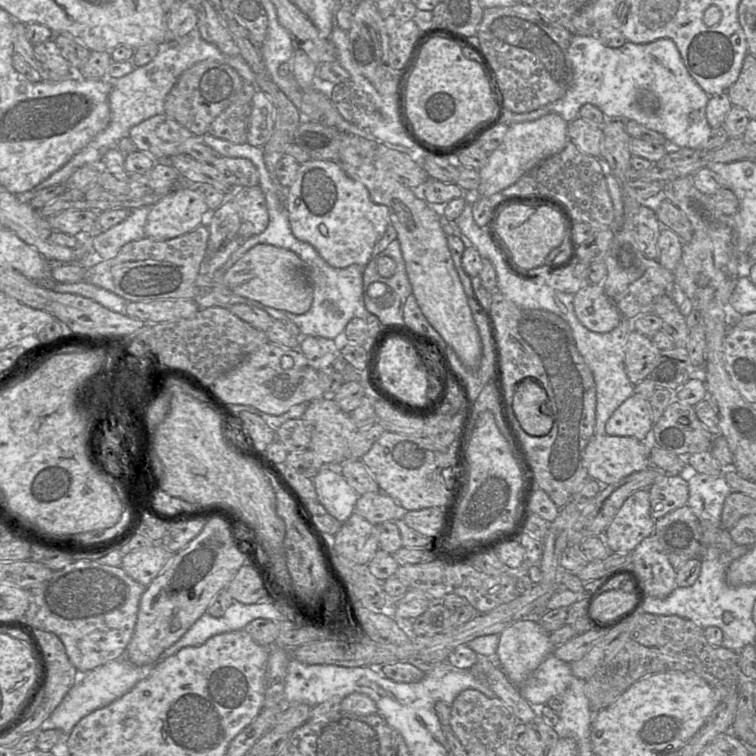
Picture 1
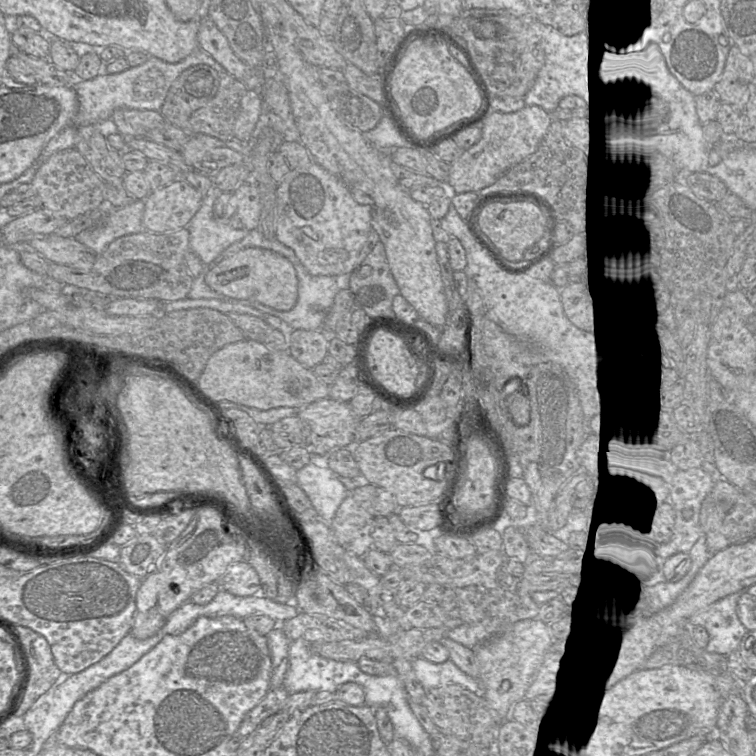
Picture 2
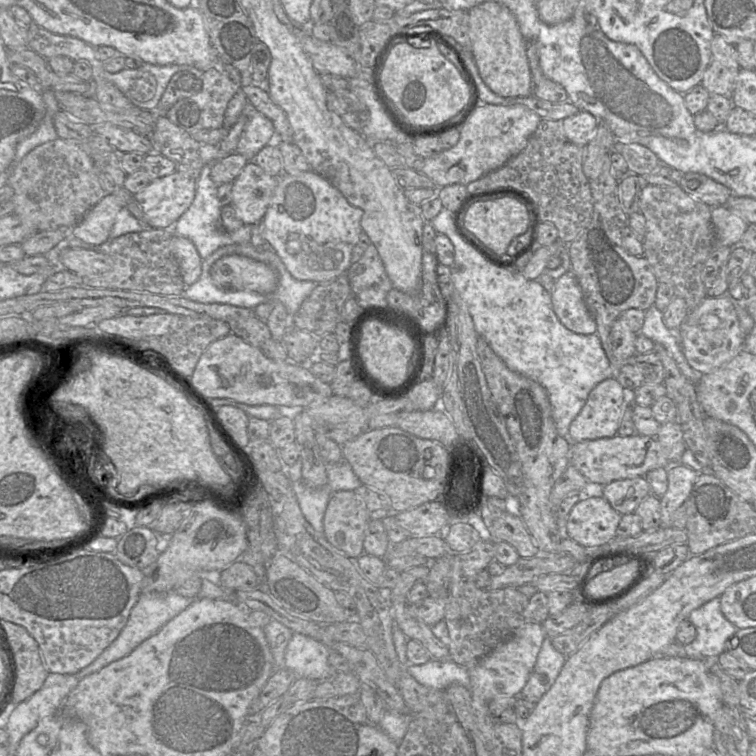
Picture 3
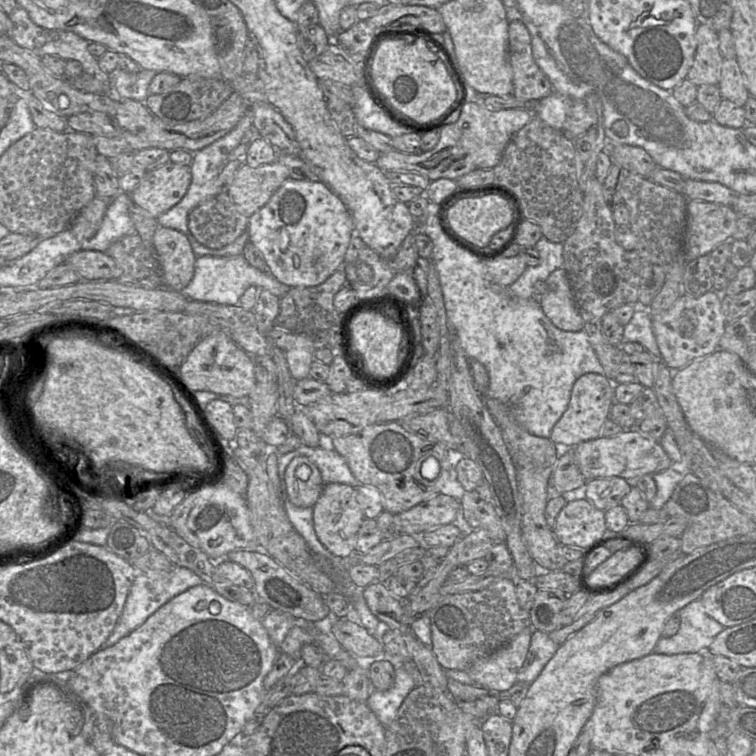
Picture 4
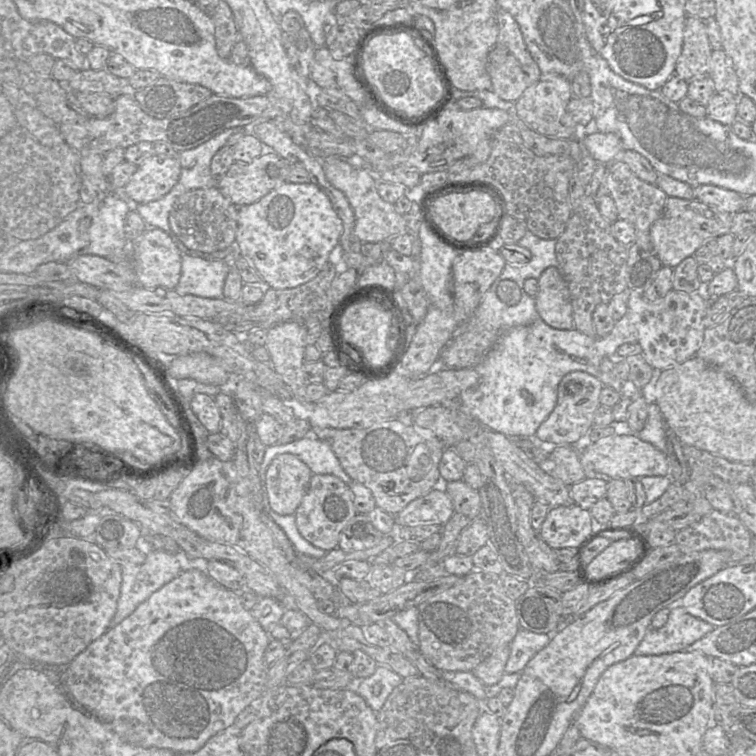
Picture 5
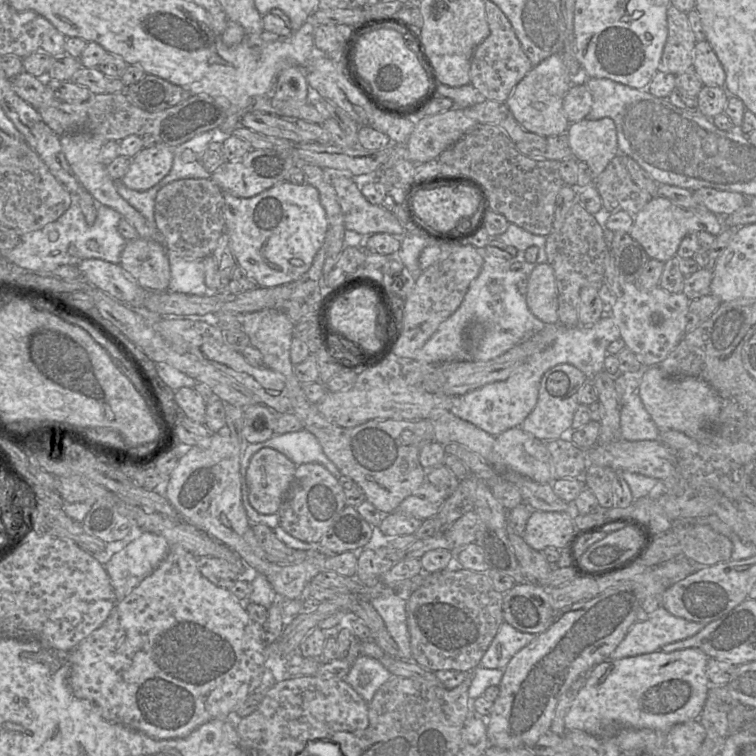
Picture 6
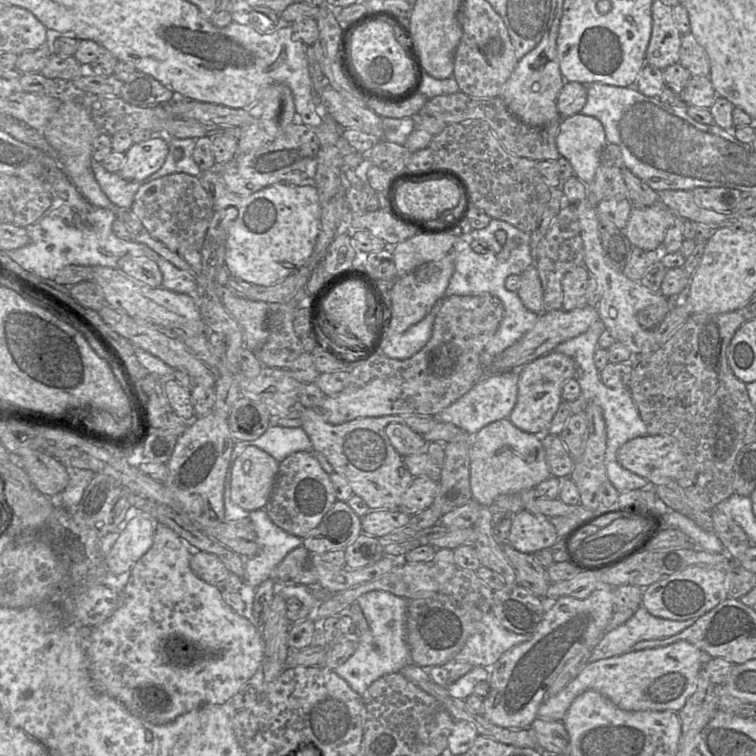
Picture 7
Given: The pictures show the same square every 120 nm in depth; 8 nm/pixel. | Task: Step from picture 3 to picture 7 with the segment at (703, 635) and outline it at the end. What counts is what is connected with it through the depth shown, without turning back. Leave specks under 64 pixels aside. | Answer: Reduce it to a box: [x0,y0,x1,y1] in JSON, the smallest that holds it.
[589,605,695,662]

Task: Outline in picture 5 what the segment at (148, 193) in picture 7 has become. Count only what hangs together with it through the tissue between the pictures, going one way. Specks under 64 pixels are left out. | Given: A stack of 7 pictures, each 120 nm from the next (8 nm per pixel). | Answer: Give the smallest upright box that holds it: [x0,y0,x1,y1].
[169,187,238,253]

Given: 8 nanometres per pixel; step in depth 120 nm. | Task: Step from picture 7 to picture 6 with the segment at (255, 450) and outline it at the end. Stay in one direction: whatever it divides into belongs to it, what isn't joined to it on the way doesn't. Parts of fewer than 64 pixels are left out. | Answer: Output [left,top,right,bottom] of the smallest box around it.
[247,447,297,514]

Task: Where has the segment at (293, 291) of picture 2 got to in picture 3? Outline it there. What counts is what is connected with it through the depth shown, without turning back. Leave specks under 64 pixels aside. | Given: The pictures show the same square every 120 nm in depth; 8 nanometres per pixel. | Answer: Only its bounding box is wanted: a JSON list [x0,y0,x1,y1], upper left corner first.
[211,255,278,293]

